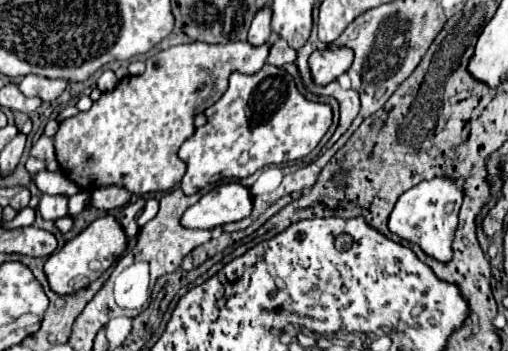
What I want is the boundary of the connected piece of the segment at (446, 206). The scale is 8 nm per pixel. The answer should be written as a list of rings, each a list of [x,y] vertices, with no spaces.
[[[436,177],[430,181],[422,181],[400,195],[394,211],[390,213],[388,229],[406,241],[420,245],[420,249],[426,255],[434,257],[436,261],[448,263],[452,259],[450,249],[452,249],[454,231],[458,225],[458,211],[462,205],[462,197],[464,197],[462,187],[452,179]]]

